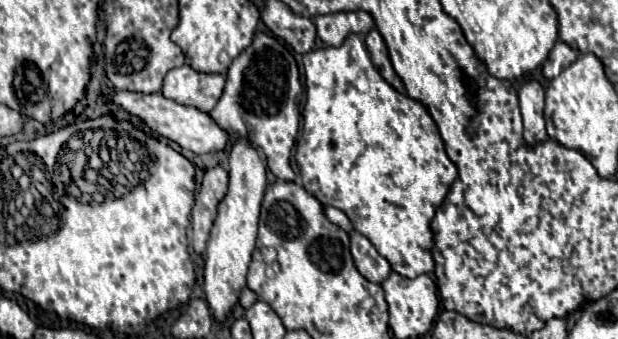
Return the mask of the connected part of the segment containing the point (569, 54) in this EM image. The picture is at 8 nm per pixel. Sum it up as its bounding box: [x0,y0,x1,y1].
[543,42,579,80]

